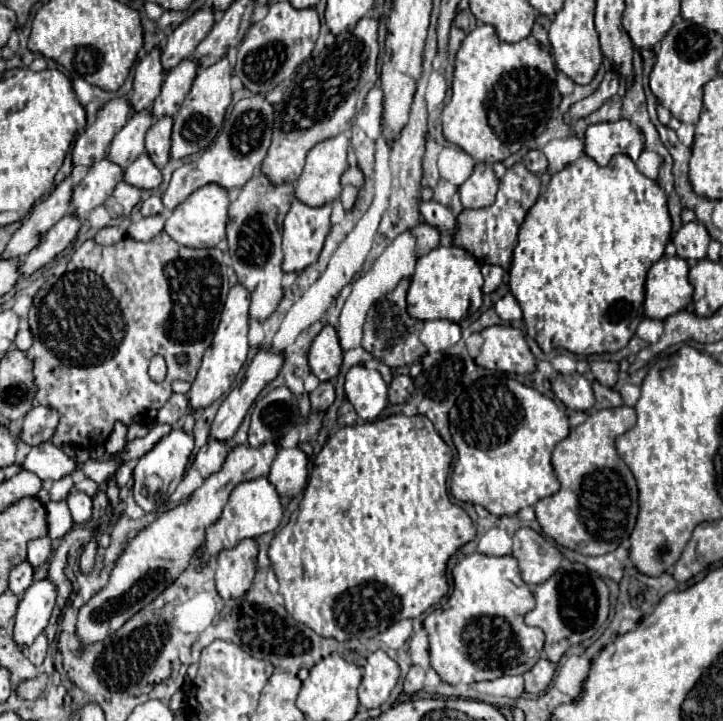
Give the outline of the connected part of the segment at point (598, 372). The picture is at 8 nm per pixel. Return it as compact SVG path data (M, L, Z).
M595 360L595 362L591 362L591 372L593 372L595 380L601 382L603 386L615 386L615 382L617 382L617 370L619 370L617 362L607 362L607 360Z

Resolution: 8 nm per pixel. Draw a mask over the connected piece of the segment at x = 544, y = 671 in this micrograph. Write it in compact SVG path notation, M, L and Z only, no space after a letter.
M541 658L529 672L523 674L523 680L525 680L525 692L527 694L541 694L553 680L553 674L555 674L555 666Z

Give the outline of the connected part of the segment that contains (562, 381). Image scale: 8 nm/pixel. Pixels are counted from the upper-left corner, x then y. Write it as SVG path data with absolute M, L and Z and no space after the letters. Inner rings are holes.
M577 372L567 374L567 376L557 374L557 376L551 380L551 384L553 384L555 396L557 396L567 408L571 408L571 410L583 410L583 412L589 410L589 408L593 408L595 398L593 398L591 382L589 382L585 376L577 374Z

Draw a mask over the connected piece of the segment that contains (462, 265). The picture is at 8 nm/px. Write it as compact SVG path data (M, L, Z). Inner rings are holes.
M437 246L417 260L417 268L407 292L407 312L411 318L419 320L445 318L451 322L463 322L467 316L473 316L481 308L481 286L483 274L475 256L457 246Z

